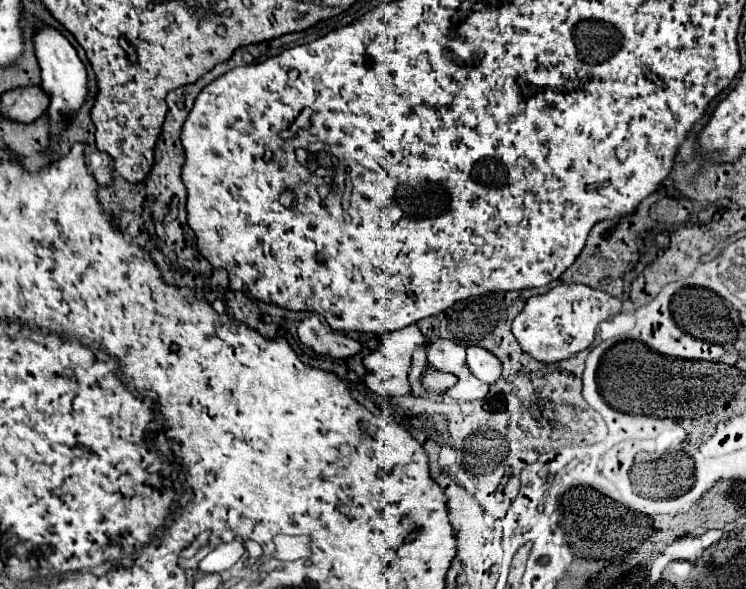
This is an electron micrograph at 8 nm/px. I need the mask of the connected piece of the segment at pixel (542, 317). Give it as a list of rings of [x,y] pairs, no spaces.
[[[560,284],[542,296],[532,296],[526,302],[524,310],[514,320],[514,336],[522,350],[532,354],[536,360],[544,364],[560,362],[580,350],[586,350],[594,340],[598,324],[608,320],[608,316],[616,316],[620,310],[620,300],[602,290],[584,284]]]

